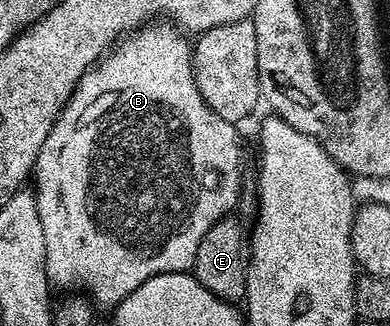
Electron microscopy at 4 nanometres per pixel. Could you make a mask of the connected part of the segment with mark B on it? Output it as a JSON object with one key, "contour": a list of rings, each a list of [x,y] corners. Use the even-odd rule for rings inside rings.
{"contour":[[[146,23],[140,29],[128,34],[124,39],[117,42],[115,48],[108,55],[101,58],[96,66],[86,73],[85,78],[77,85],[77,90],[74,91],[73,96],[65,104],[65,108],[61,110],[57,121],[51,127],[51,131],[47,135],[47,139],[43,143],[43,147],[37,156],[37,163],[35,166],[35,181],[37,177],[37,189],[35,188],[35,196],[37,198],[37,210],[39,217],[44,227],[45,235],[45,273],[49,276],[50,282],[54,286],[57,285],[86,285],[87,288],[93,292],[92,300],[98,306],[109,305],[108,307],[116,307],[123,298],[131,295],[131,291],[135,291],[143,283],[147,283],[147,279],[151,279],[160,273],[183,273],[192,266],[195,255],[199,251],[199,243],[203,239],[203,235],[207,235],[207,231],[211,231],[211,227],[219,218],[226,216],[230,212],[229,209],[237,201],[237,196],[241,193],[241,137],[237,134],[238,126],[234,122],[223,119],[219,115],[215,115],[215,111],[211,111],[211,107],[207,105],[203,99],[203,95],[199,91],[199,87],[193,78],[193,48],[190,38],[176,24],[173,23]]]}

